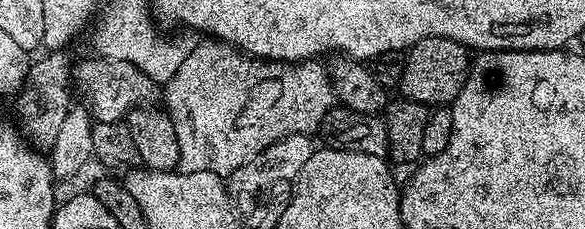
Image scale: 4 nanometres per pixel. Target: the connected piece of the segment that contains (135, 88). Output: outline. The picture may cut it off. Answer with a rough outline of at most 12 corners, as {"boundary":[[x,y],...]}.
{"boundary":[[127,60],[78,61],[72,85],[98,122],[159,102],[159,84]]}

